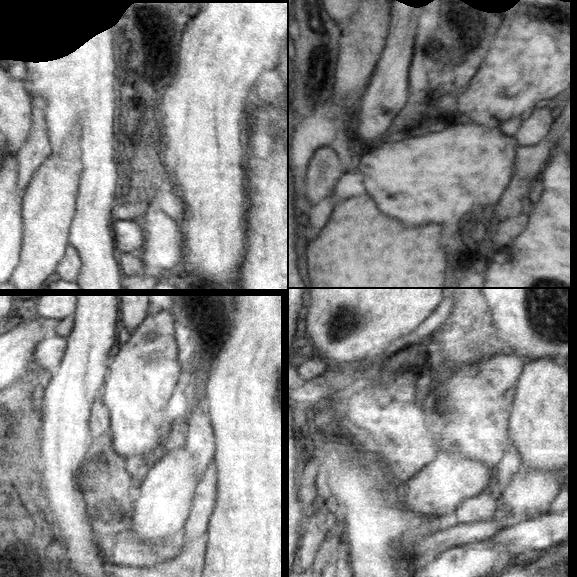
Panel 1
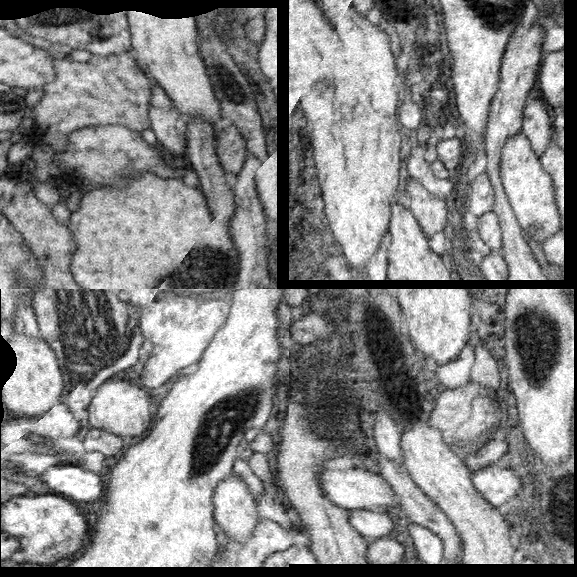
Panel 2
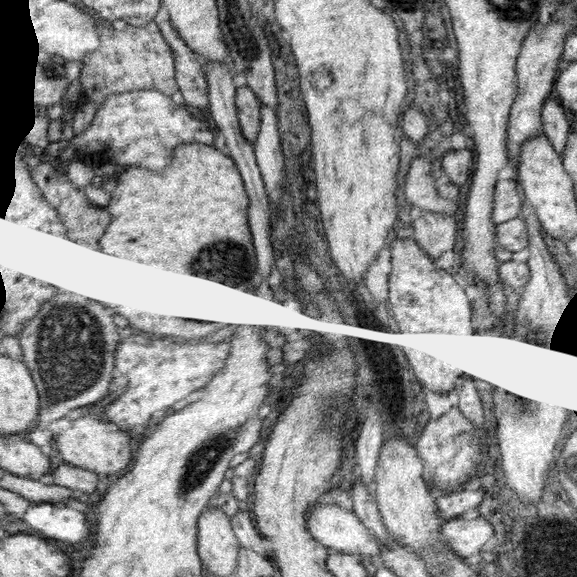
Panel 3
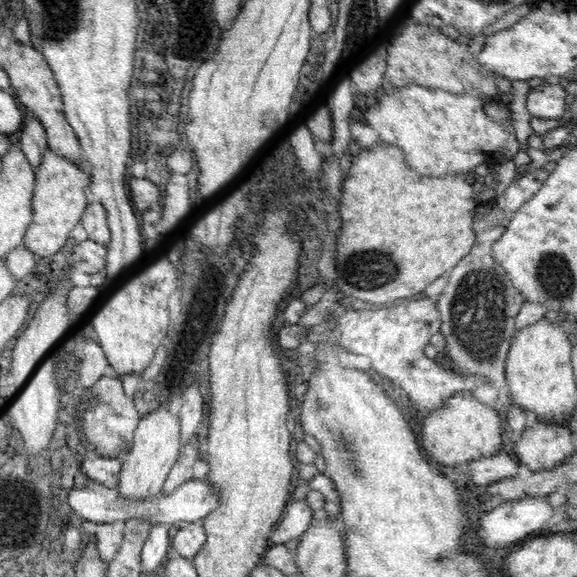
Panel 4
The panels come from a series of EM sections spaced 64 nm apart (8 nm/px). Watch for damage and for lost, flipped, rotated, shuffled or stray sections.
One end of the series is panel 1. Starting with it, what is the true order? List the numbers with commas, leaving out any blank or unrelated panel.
1, 4, 3, 2

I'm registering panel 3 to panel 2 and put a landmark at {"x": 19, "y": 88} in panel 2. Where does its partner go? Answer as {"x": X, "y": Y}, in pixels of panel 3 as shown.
{"x": 62, "y": 54}

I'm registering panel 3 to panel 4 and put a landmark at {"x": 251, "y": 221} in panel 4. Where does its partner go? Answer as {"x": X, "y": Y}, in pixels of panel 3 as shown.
{"x": 318, "y": 230}

